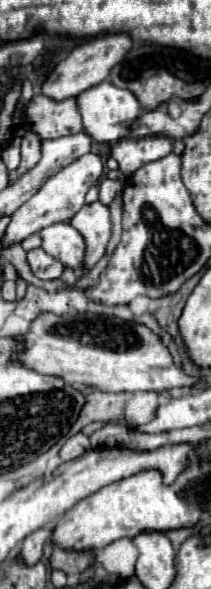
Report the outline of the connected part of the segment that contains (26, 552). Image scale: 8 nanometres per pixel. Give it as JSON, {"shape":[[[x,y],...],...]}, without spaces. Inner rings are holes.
{"shape":[[[40,528],[36,532],[32,532],[24,542],[22,542],[22,548],[18,552],[20,560],[26,564],[26,566],[34,566],[36,562],[40,562],[42,554],[44,554],[44,548],[46,544],[50,542],[50,528]]]}

